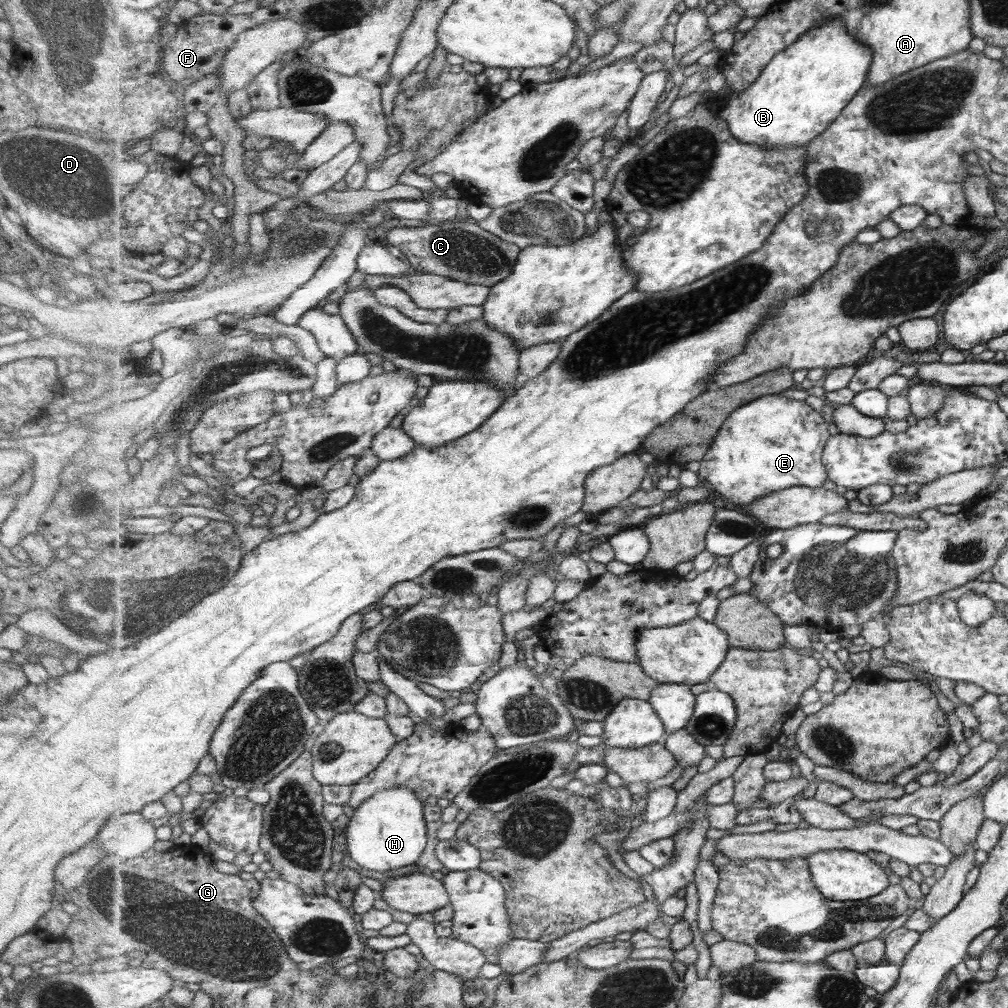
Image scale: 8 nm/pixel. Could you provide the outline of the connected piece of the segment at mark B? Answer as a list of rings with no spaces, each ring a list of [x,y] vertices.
[[[836,16],[826,24],[810,30],[795,44],[776,54],[773,61],[762,70],[761,77],[755,85],[751,85],[737,96],[734,93],[726,96],[726,105],[720,114],[723,121],[727,122],[733,137],[747,145],[759,145],[768,151],[777,151],[781,147],[807,147],[834,125],[851,100],[854,100],[866,86],[872,62],[871,47],[853,38],[844,20]]]

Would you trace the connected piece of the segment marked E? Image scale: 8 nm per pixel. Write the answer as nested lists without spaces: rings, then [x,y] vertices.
[[[782,393],[770,394],[751,401],[731,413],[717,433],[706,456],[700,461],[698,473],[705,485],[721,493],[724,496],[723,500],[734,508],[792,486],[821,488],[830,480],[826,463],[822,458],[831,437],[829,422],[815,408],[811,408],[803,400],[787,398]]]

